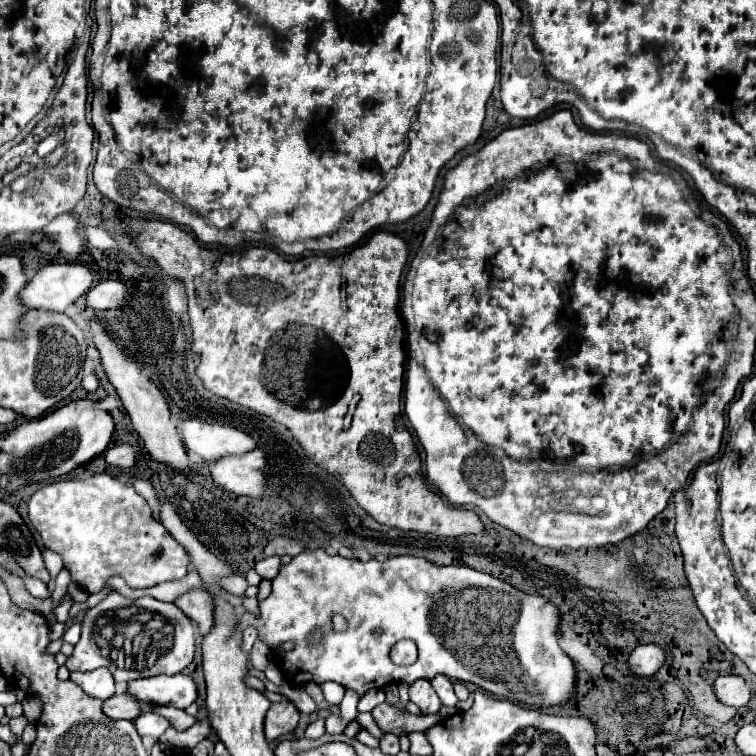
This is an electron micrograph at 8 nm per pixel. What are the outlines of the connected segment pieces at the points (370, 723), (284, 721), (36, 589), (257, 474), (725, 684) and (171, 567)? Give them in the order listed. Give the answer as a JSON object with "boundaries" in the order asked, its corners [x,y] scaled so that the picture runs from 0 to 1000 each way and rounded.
{"boundaries":[[[[475,943],[475,946],[472,946],[472,954],[480,959],[483,967],[488,967],[488,970],[491,970],[493,975],[499,975],[499,978],[504,978],[504,975],[512,972],[512,967],[504,967],[504,962],[496,956],[496,951],[491,948],[491,943]]],[[[388,927],[361,930],[351,948],[351,972],[356,980],[388,967],[393,962],[397,942],[388,933]]],[[[33,763],[33,776],[44,790],[52,790],[52,792],[62,792],[67,787],[62,774],[57,774],[52,766],[44,766],[44,763]]],[[[345,594],[327,597],[324,602],[298,602],[287,612],[276,612],[282,636],[311,655],[345,657],[351,652],[351,599]]],[[[954,893],[954,896],[948,896],[943,911],[946,911],[948,925],[956,933],[964,933],[964,935],[983,935],[993,925],[991,909],[985,906],[983,896],[975,896],[975,893]]],[[[131,626],[118,634],[89,634],[54,644],[38,660],[38,689],[54,708],[62,726],[83,737],[94,766],[104,771],[115,784],[128,784],[142,771],[144,763],[163,763],[171,776],[189,779],[218,769],[231,769],[245,763],[250,739],[245,726],[224,708],[224,702],[202,687],[194,663],[173,644],[160,639],[155,631]]]]}

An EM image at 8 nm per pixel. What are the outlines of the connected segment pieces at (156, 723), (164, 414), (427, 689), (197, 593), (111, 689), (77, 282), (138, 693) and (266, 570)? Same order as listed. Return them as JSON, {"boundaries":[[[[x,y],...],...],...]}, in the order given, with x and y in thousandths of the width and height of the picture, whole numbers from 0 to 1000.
{"boundaries":[[[[189,938],[184,943],[184,948],[176,951],[176,956],[179,956],[179,964],[184,972],[200,972],[205,978],[210,978],[218,970],[218,964],[226,962],[218,948],[208,946],[202,940],[189,940]]],[[[120,425],[120,435],[126,440],[126,454],[128,454],[128,462],[134,467],[134,480],[142,491],[142,499],[144,499],[147,509],[155,515],[155,520],[163,530],[163,538],[165,538],[165,544],[173,554],[173,562],[181,570],[181,575],[187,578],[194,599],[200,602],[200,607],[208,610],[208,612],[218,612],[218,615],[229,618],[237,626],[250,626],[253,615],[250,615],[250,607],[247,607],[247,597],[242,591],[242,583],[234,575],[234,567],[231,567],[231,562],[226,557],[226,549],[224,549],[221,530],[213,522],[213,517],[202,509],[202,504],[197,504],[187,496],[184,483],[176,480],[157,462],[157,456],[142,443],[139,433],[131,425]]],[[[554,898],[544,906],[541,911],[541,922],[549,933],[554,933],[554,938],[565,946],[565,943],[578,943],[583,935],[583,927],[578,925],[578,917],[573,914],[570,903],[562,898]]],[[[255,779],[255,782],[247,782],[245,787],[239,787],[231,798],[247,816],[253,816],[263,827],[266,840],[274,840],[282,832],[282,824],[284,824],[282,787],[276,787],[274,782],[266,782],[266,779]]],[[[126,885],[118,890],[102,888],[97,890],[97,903],[128,925],[144,925],[152,917],[152,901],[142,885]]],[[[102,348],[60,351],[28,382],[25,398],[36,409],[86,411],[89,403],[110,393],[123,377],[123,364]]],[[[242,890],[179,898],[165,906],[165,914],[181,927],[200,933],[229,933],[234,938],[245,938],[261,925],[258,901]]],[[[353,737],[337,747],[337,755],[345,761],[345,766],[361,766],[369,758],[369,737]]]]}

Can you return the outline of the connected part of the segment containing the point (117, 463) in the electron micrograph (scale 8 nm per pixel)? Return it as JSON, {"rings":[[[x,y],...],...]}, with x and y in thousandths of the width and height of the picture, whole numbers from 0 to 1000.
{"rings":[[[152,589],[139,597],[139,610],[147,618],[171,620],[179,615],[179,597],[173,589]]]}

